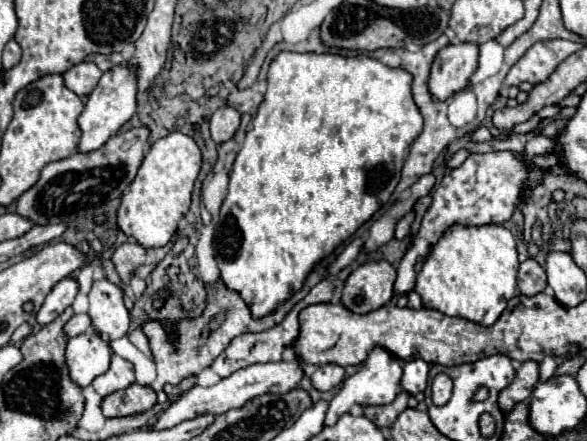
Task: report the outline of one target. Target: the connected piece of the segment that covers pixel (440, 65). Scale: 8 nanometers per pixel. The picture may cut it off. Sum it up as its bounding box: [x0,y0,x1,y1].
[430,43,478,101]

